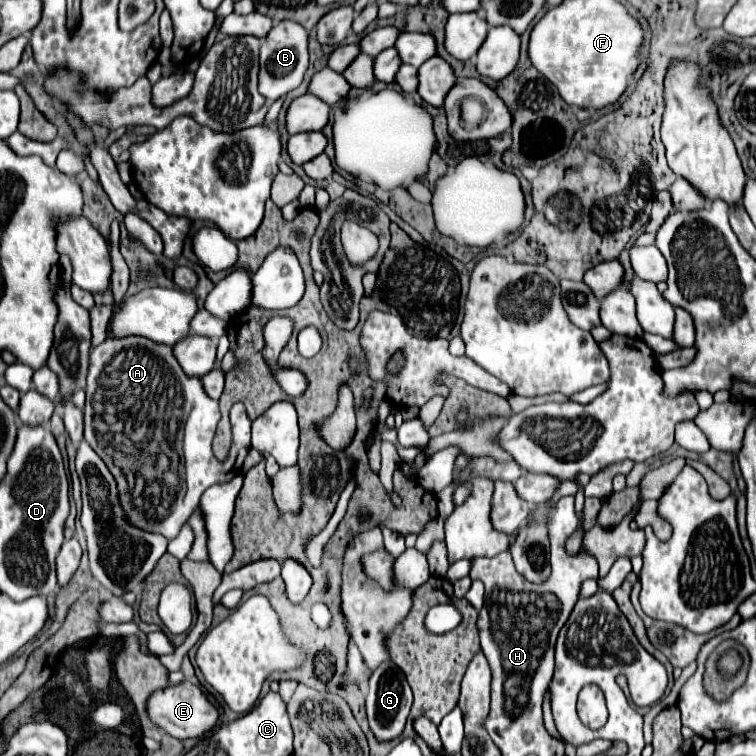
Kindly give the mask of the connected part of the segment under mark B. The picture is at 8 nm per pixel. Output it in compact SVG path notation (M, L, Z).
M282 21L272 27L272 31L262 39L260 47L260 71L258 71L258 91L268 103L286 97L288 91L302 83L308 69L308 33L302 25L292 21Z

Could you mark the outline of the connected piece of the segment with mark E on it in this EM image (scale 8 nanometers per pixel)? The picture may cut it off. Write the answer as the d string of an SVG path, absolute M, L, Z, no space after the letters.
M182 681L178 685L168 685L164 689L154 691L154 695L150 695L146 703L146 711L148 711L148 719L156 727L160 727L162 731L166 731L176 739L190 739L190 737L198 739L204 733L208 733L218 721L216 707L206 699L202 689L192 685L190 681Z

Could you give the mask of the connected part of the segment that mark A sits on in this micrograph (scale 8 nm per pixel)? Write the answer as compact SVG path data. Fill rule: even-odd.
M126 337L106 339L90 353L84 439L116 477L122 507L140 529L174 539L198 507L202 493L240 473L250 449L250 419L242 403L230 409L230 417L234 441L228 457L220 461L212 453L212 439L220 421L218 401L206 397L198 377L184 375L172 347L142 337Z

